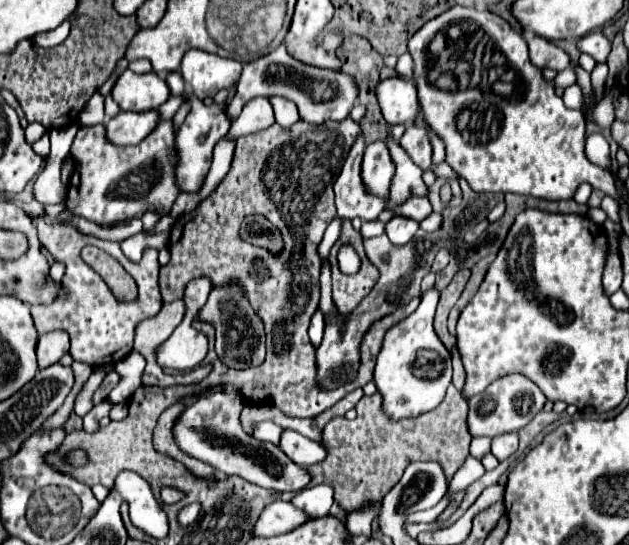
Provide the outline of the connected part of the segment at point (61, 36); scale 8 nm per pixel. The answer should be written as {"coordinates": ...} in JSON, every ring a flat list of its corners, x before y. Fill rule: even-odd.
{"coordinates":[[65,21,61,27,55,27,47,33,39,33,33,37,33,41,39,45,39,47,55,47,59,43,65,41,65,37,69,35,69,21]]}

